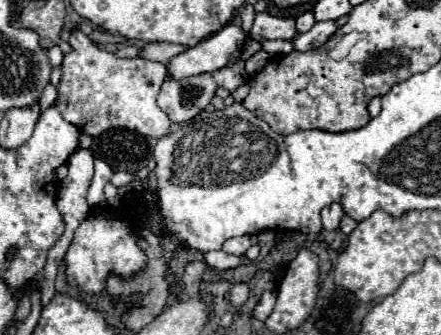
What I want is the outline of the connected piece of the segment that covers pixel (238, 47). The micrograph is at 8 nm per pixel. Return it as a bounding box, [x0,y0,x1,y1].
[167,24,247,80]

